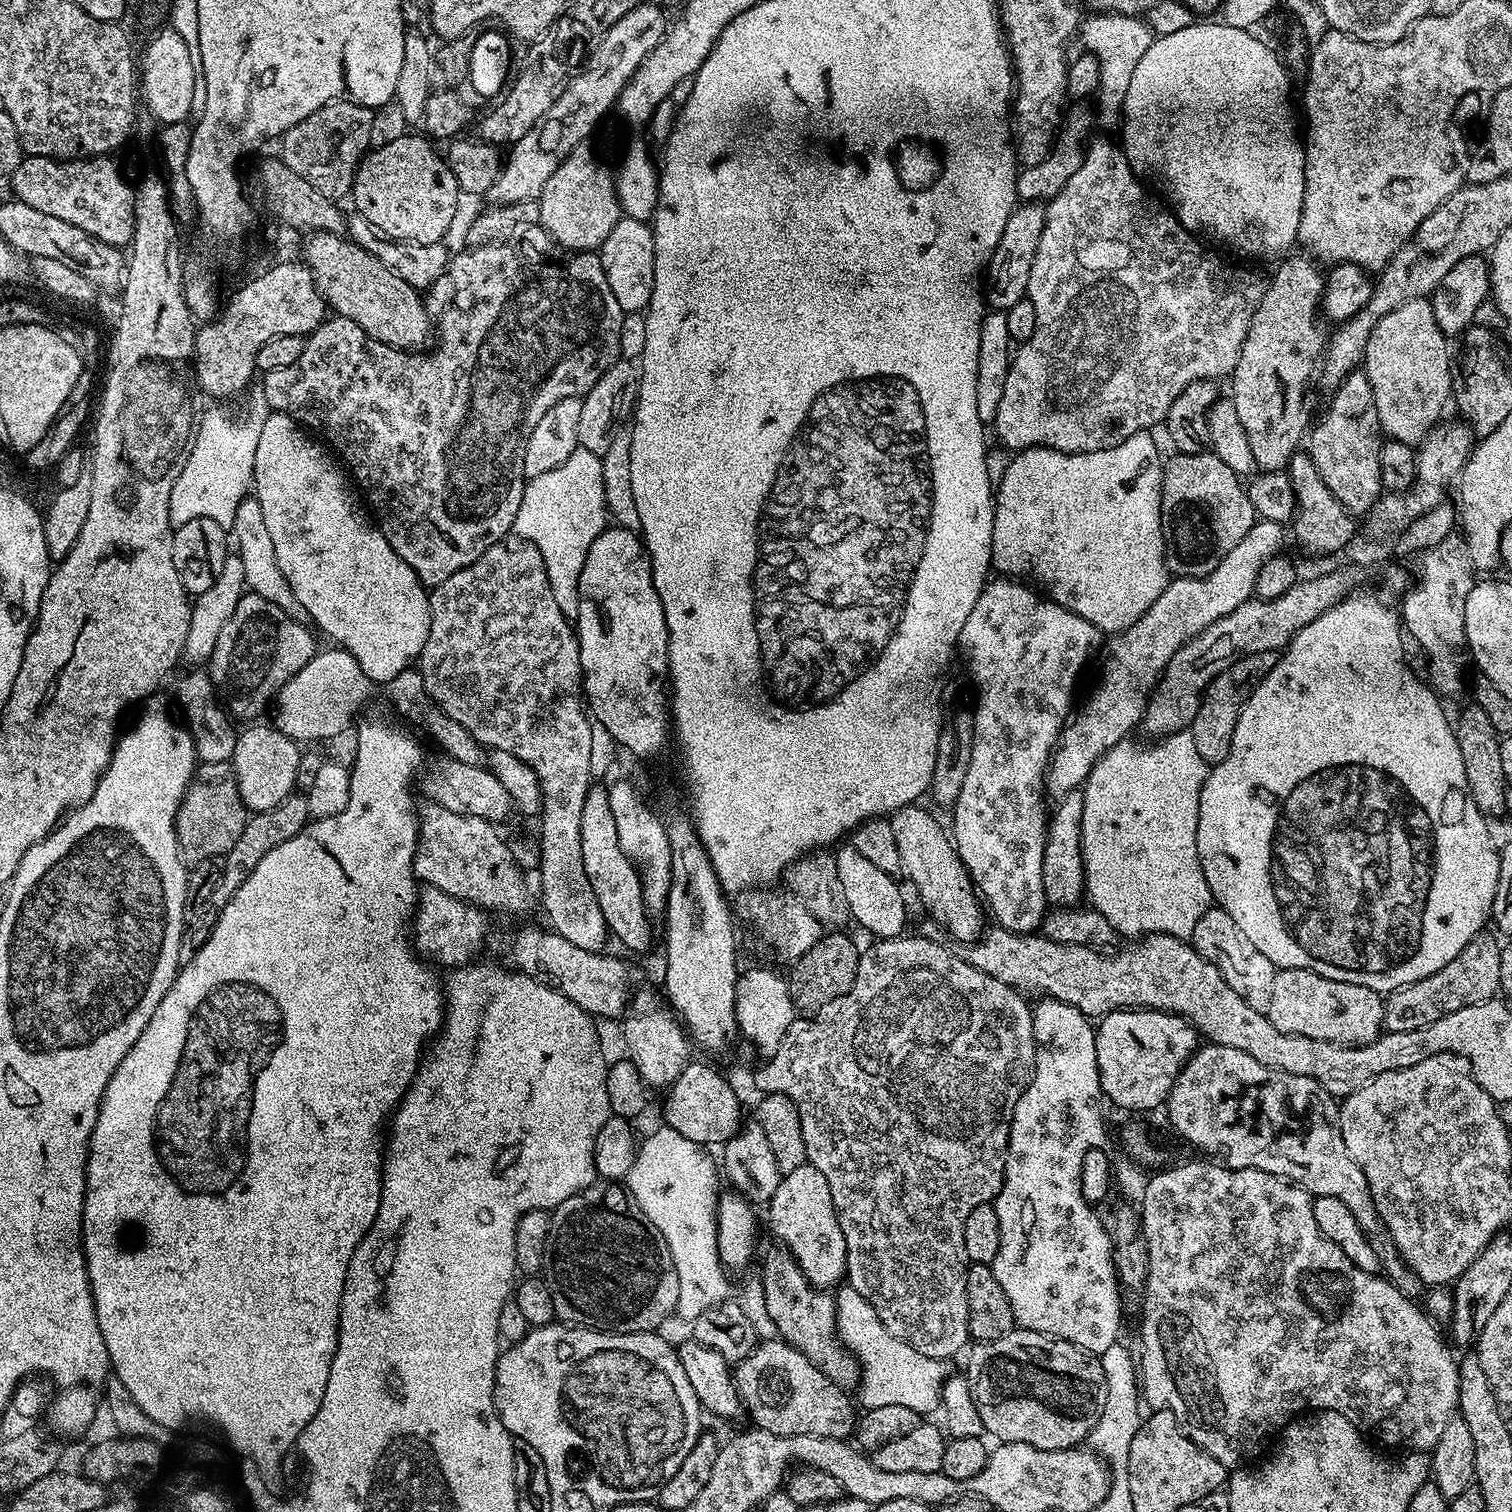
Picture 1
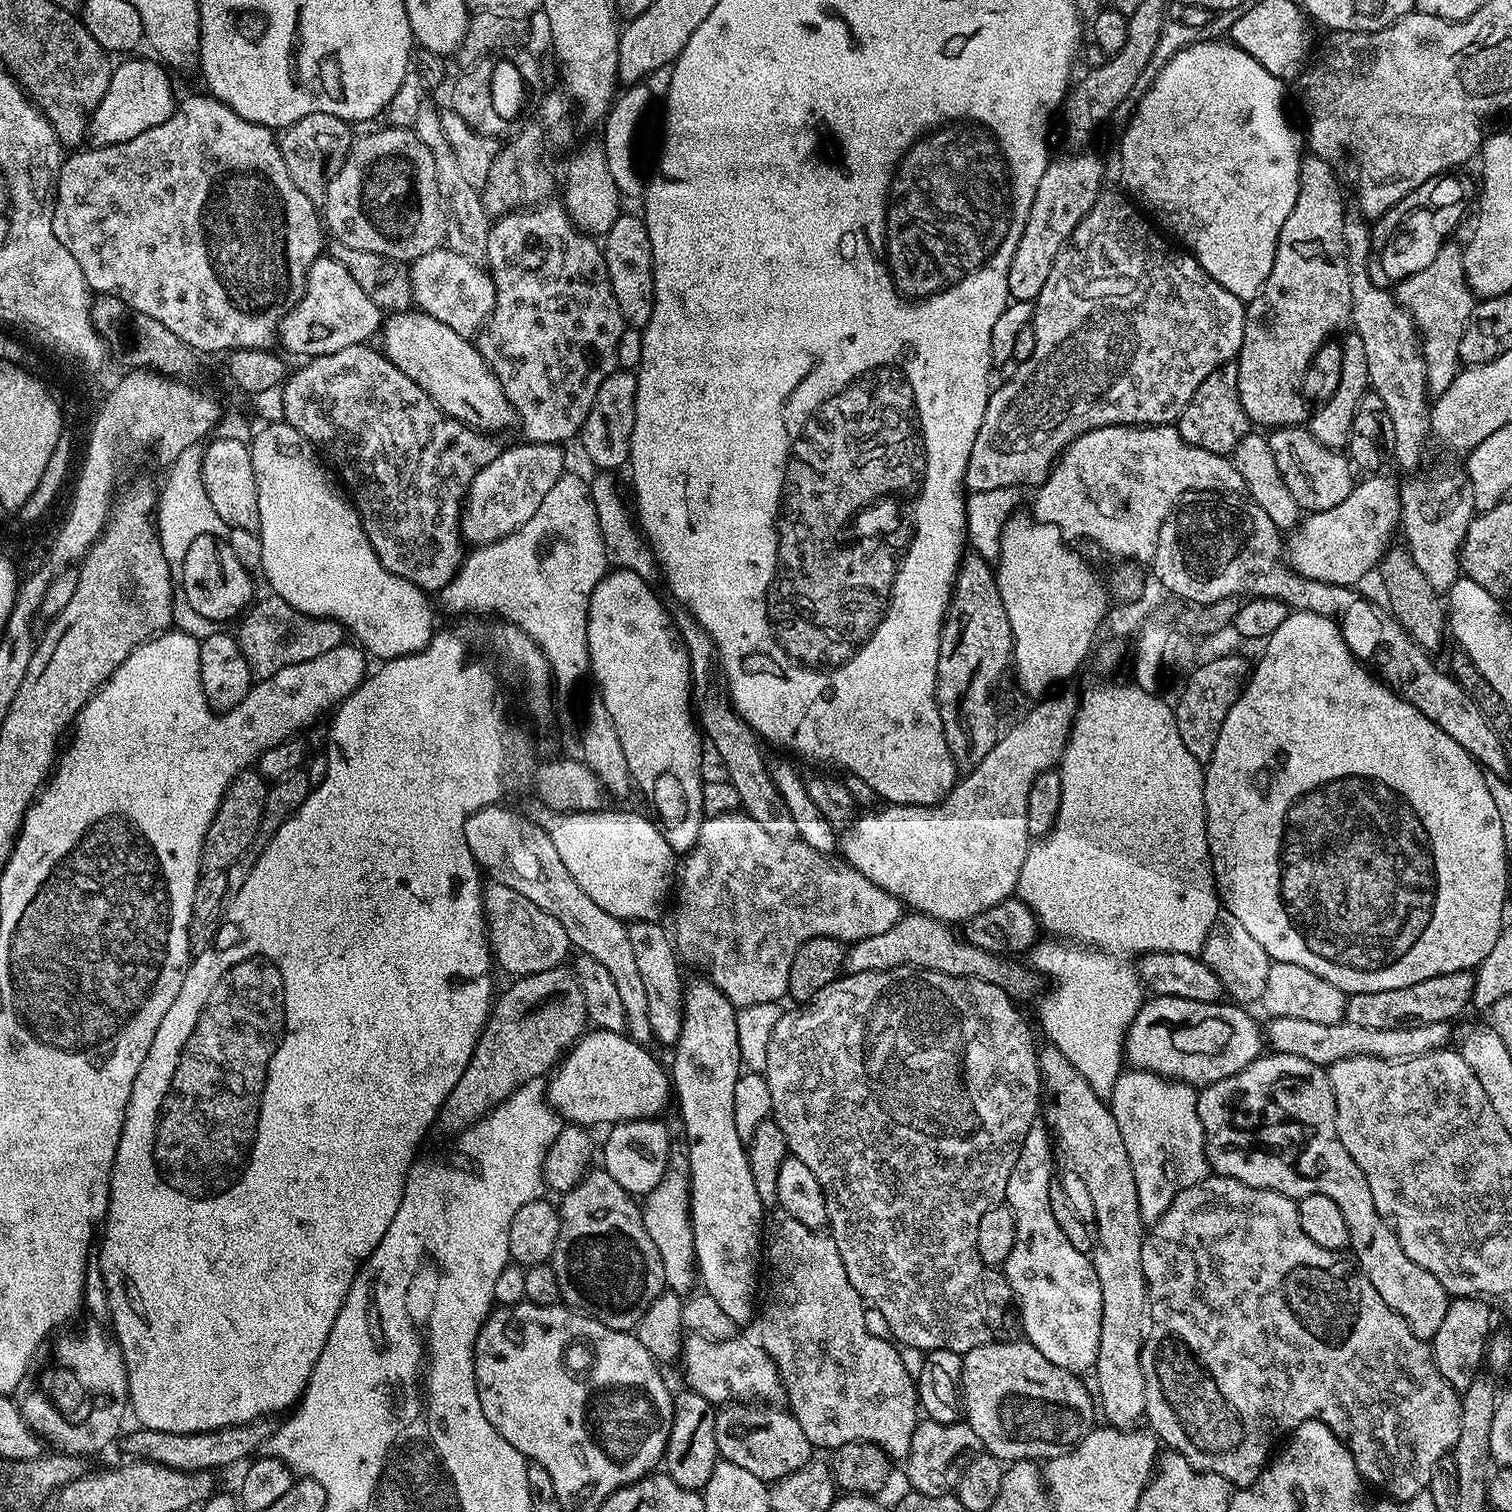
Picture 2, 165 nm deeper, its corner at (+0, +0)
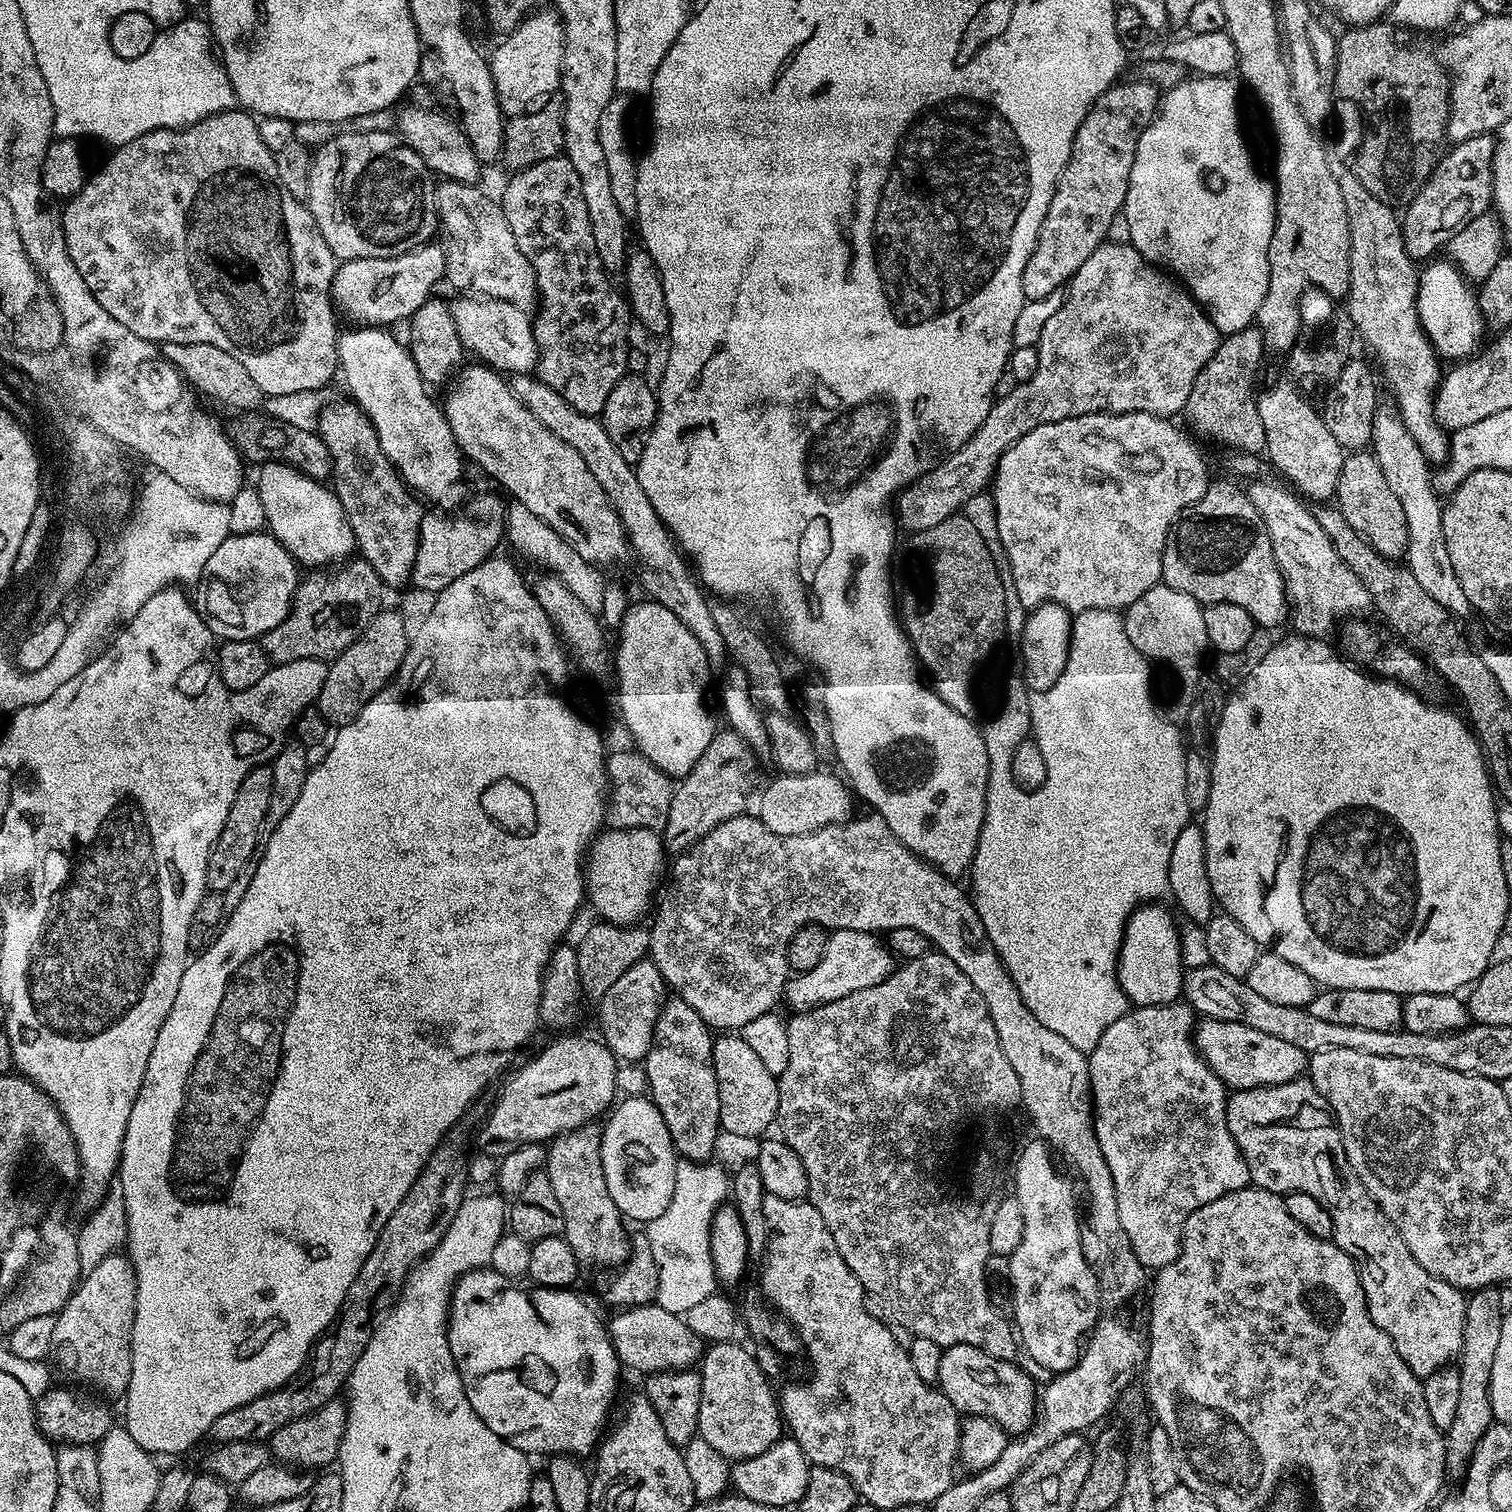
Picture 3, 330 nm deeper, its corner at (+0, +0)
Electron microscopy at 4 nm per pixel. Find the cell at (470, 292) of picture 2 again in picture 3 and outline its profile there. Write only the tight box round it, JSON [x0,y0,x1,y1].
[450,294,540,374]

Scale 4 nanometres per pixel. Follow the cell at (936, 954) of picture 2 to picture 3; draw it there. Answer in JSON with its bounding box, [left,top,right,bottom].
[783,928,894,1013]

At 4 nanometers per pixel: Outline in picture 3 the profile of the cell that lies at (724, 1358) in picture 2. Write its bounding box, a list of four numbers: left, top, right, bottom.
[606,1302,702,1374]

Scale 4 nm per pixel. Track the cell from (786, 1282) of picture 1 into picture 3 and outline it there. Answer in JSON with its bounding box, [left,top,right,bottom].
[759,1195,961,1510]

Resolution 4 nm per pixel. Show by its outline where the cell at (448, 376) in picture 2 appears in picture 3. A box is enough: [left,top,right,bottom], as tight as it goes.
[442,362,630,570]

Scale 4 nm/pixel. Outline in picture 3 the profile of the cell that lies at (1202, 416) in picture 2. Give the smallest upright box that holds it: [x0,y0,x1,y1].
[1186,326,1266,454]

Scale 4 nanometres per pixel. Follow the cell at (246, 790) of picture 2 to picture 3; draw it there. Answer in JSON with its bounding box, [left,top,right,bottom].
[204,766,274,894]

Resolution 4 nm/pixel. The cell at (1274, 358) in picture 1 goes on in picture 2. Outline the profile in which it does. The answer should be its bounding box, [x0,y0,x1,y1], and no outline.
[1235,154,1352,429]

